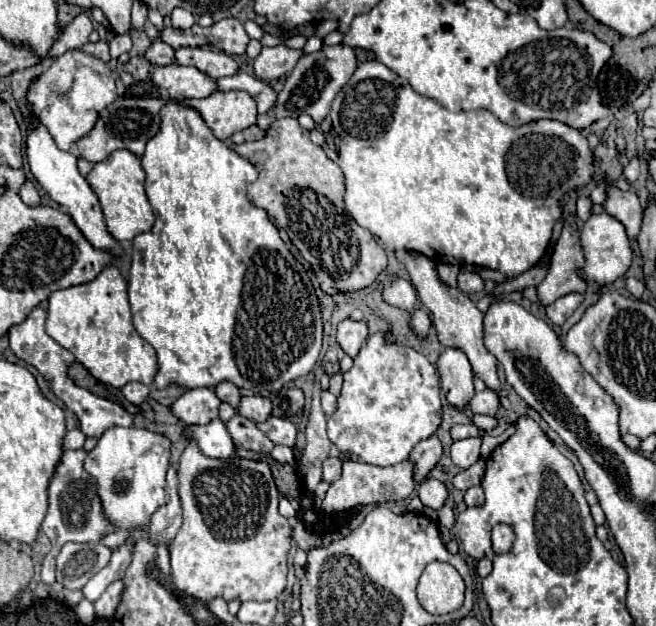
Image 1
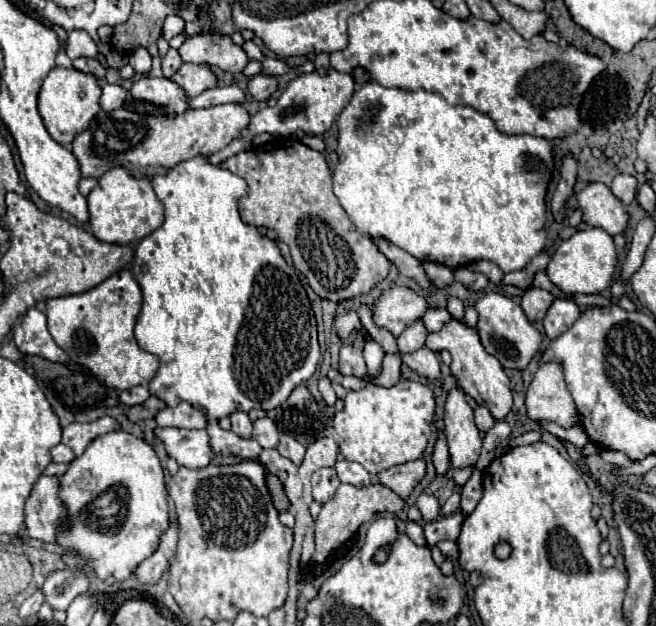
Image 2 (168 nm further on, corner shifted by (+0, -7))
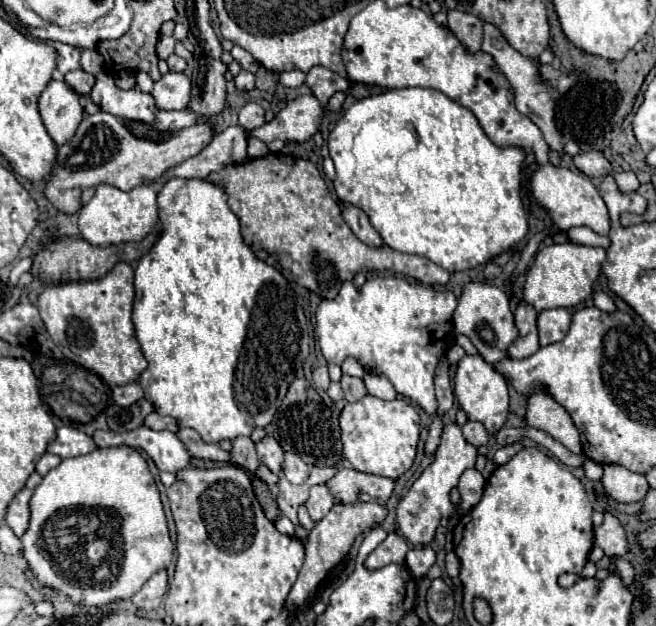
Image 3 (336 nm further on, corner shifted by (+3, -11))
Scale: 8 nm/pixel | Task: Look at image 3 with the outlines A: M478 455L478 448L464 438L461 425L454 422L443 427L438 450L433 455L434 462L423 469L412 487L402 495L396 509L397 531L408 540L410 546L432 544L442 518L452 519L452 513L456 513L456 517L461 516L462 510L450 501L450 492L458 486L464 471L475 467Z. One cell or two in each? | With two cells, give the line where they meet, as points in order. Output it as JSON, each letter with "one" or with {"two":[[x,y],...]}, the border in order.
{"A":"one"}

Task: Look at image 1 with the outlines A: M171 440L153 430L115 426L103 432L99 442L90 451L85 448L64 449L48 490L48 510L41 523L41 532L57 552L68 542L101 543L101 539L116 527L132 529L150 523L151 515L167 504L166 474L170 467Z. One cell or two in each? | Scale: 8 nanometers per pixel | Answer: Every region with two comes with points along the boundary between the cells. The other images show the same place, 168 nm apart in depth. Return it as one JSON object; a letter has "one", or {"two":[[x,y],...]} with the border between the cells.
{"A":{"two":[[88,451],[83,463],[84,469],[97,485],[102,510],[106,517],[116,526]]}}

